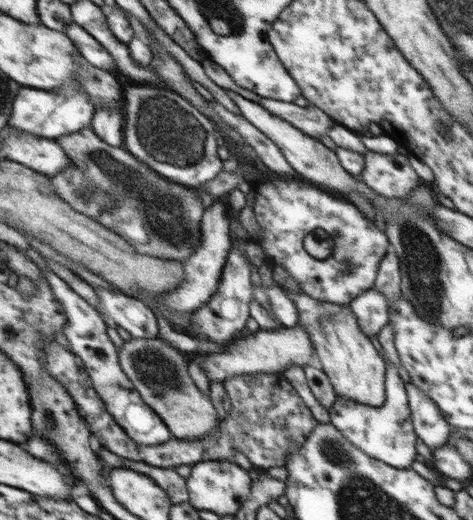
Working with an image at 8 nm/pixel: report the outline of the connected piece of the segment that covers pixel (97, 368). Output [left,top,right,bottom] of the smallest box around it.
[41,269,173,445]

